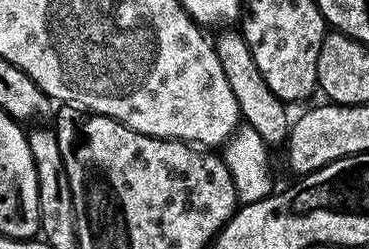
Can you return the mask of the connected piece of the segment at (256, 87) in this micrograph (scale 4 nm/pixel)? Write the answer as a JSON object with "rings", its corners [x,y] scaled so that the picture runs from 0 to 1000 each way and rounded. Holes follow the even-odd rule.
{"rings":[[[604,116],[580,153],[577,185],[599,245],[599,269],[610,289],[621,349],[642,398],[650,466],[680,514],[696,526],[713,574],[732,594],[764,586],[786,526],[789,470],[780,470],[780,434],[721,341],[718,317],[707,309],[707,285],[696,277],[696,253],[675,209],[672,173],[659,157],[659,137],[642,116]],[[637,120],[637,124],[626,124]],[[596,133],[596,137],[593,137]]]}

